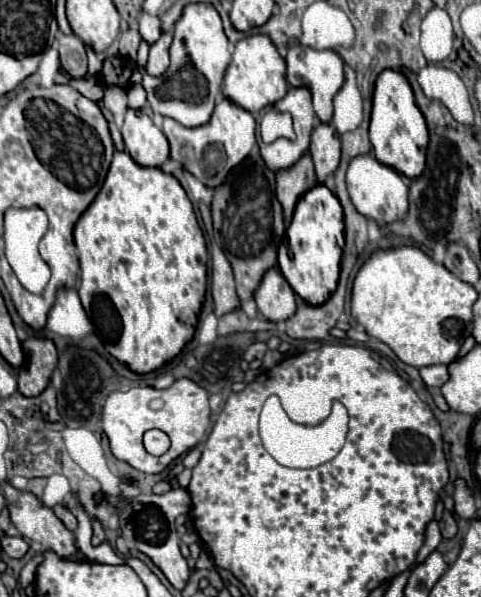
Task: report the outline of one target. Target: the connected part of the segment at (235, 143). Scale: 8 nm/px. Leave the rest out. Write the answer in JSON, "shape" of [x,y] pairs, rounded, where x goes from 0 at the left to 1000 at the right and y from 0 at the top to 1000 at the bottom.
{"shape":[[[464,164],[447,174],[443,194],[430,208],[410,214],[385,214],[364,201],[343,198],[343,228],[356,241],[356,265],[376,271],[393,288],[401,288],[422,308],[447,315],[468,305],[468,295],[484,278],[493,278],[522,255],[530,241],[530,198],[509,181]]]}

